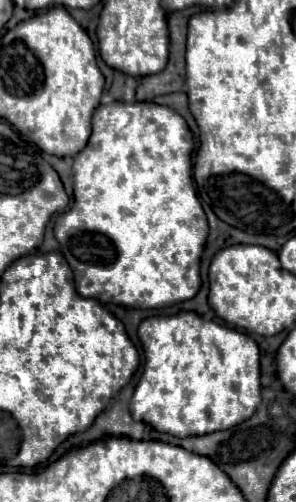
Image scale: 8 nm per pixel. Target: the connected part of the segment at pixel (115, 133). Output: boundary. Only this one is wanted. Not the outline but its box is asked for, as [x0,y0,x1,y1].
[54,102,208,308]

